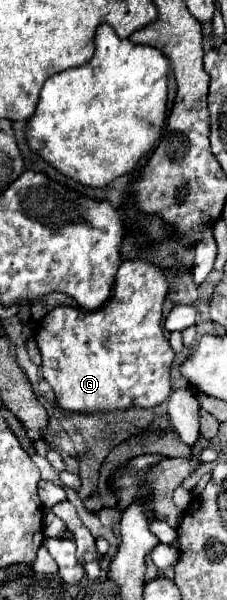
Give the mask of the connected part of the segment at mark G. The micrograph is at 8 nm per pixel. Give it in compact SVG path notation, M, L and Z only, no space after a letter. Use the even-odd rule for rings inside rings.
M127 260L117 270L111 298L97 310L89 312L73 306L57 306L35 328L35 342L41 350L41 374L53 386L55 400L69 412L103 412L129 406L151 408L165 402L171 394L169 368L173 362L173 348L161 328L161 306L169 292L165 274L143 260Z

